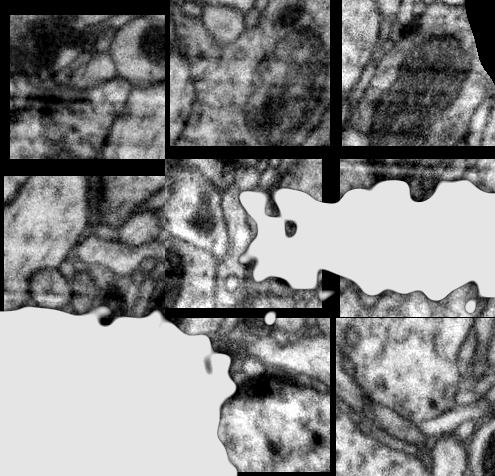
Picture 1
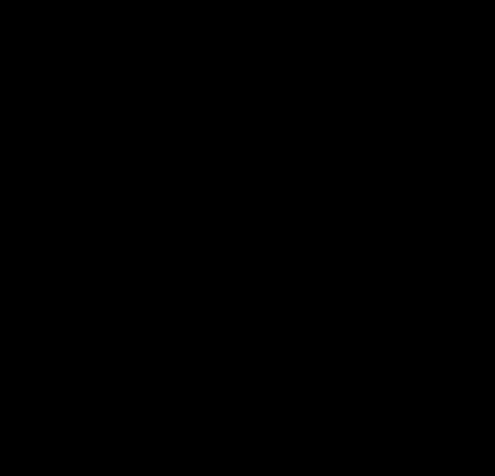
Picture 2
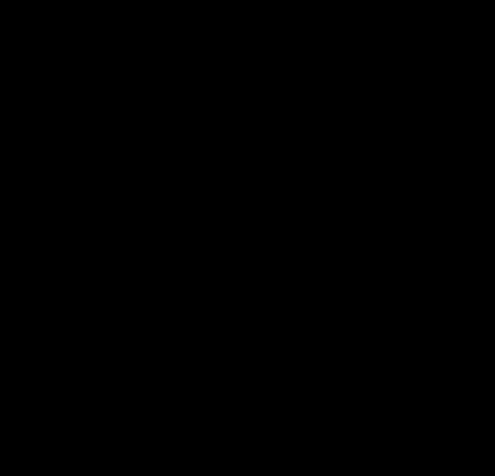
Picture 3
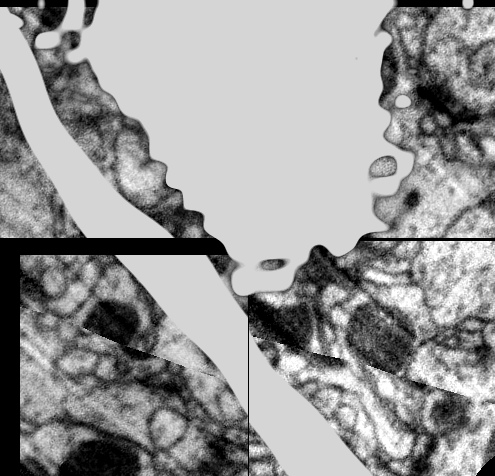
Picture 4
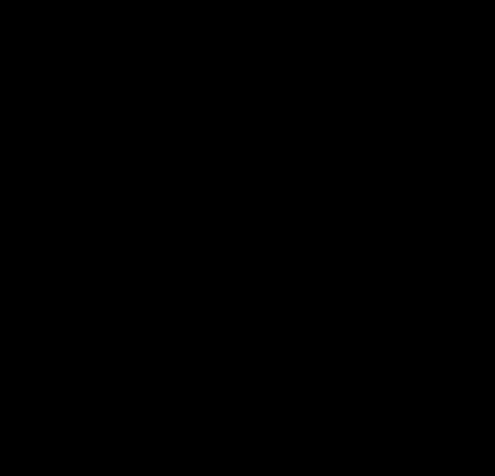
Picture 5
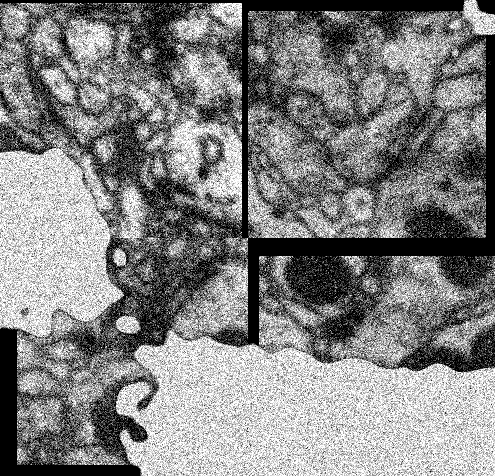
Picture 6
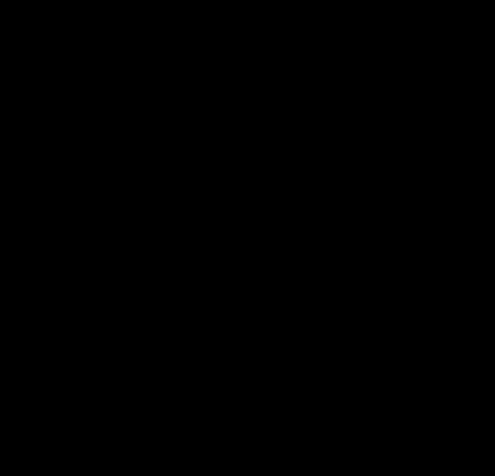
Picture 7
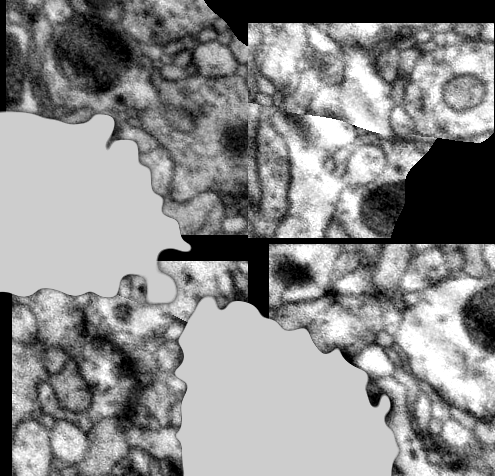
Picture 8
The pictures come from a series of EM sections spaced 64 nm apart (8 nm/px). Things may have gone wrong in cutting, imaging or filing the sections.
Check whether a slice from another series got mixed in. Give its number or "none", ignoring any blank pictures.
1

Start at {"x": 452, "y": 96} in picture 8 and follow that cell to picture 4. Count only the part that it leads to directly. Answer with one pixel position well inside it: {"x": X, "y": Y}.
{"x": 488, "y": 64}

